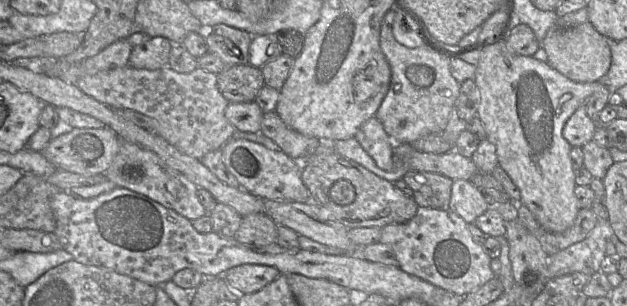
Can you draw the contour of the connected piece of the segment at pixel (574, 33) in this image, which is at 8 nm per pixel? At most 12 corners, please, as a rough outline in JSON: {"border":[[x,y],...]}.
{"border":[[590,22],[556,25],[541,47],[568,79],[590,83],[611,66],[610,41]]}

